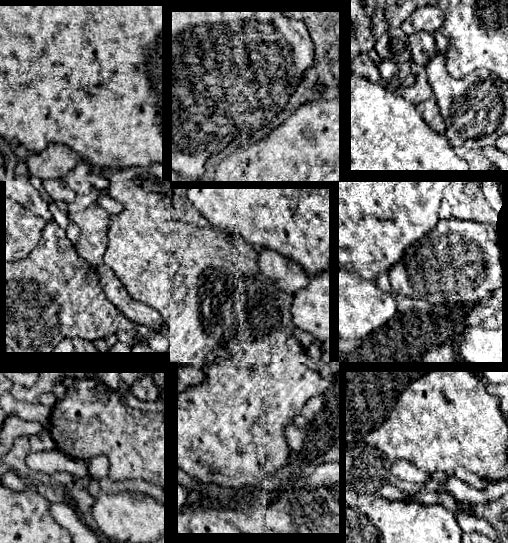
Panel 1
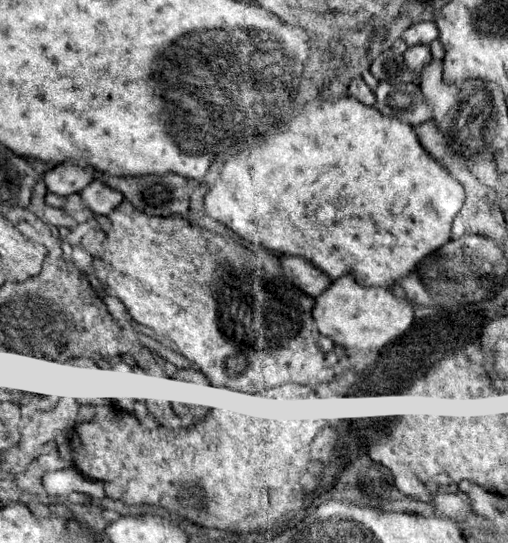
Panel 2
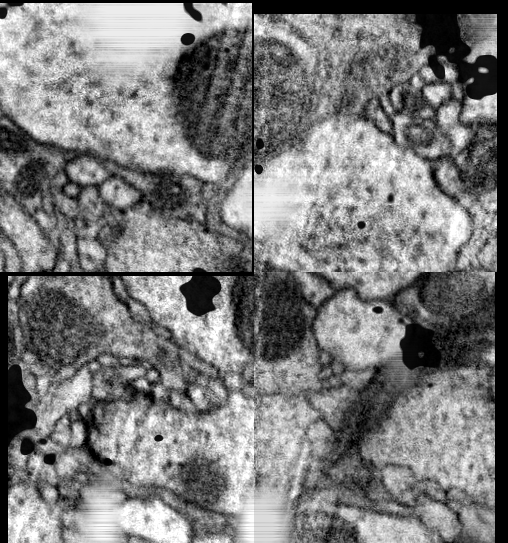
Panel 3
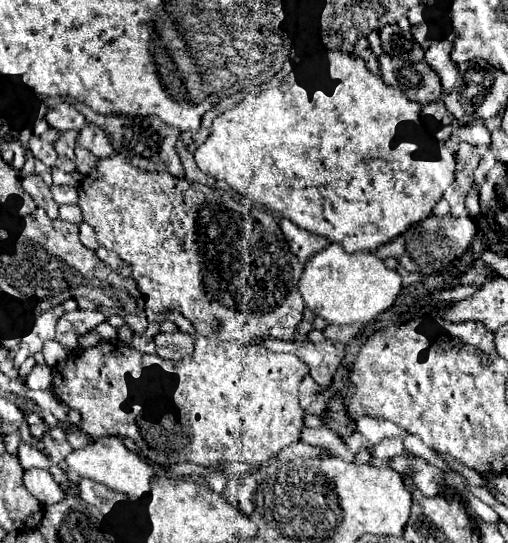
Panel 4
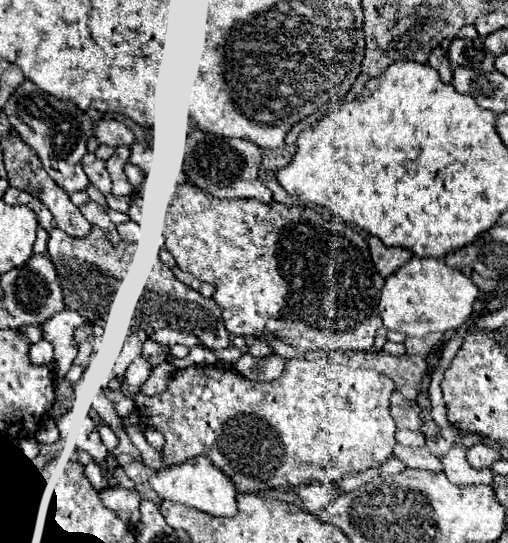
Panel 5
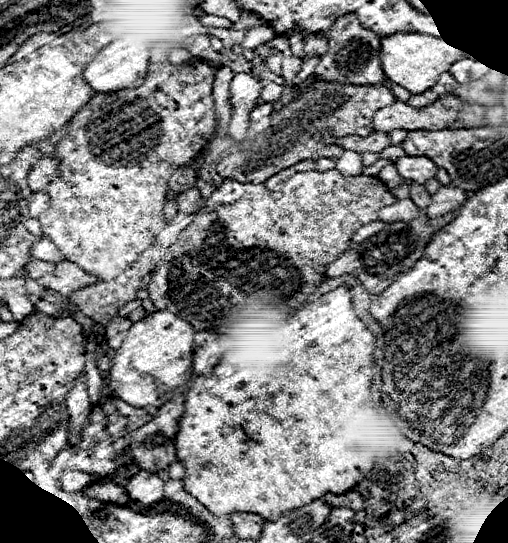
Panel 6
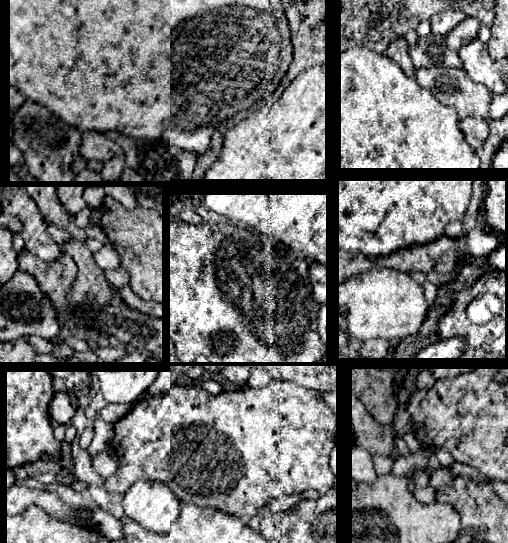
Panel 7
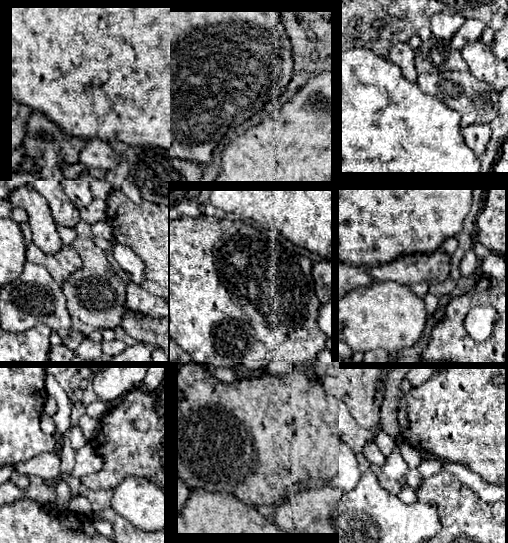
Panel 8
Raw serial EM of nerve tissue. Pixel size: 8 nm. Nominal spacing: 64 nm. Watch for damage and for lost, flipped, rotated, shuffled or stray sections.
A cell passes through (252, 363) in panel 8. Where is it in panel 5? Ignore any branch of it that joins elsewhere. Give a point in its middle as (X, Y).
(261, 350)

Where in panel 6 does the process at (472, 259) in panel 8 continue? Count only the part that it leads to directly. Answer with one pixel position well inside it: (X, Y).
(146, 488)

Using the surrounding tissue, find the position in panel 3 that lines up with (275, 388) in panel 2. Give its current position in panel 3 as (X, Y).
(269, 395)

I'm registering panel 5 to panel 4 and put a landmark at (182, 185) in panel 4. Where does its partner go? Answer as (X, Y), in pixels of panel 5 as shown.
(268, 207)

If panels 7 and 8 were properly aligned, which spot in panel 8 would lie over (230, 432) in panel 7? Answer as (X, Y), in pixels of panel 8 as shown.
(241, 418)

